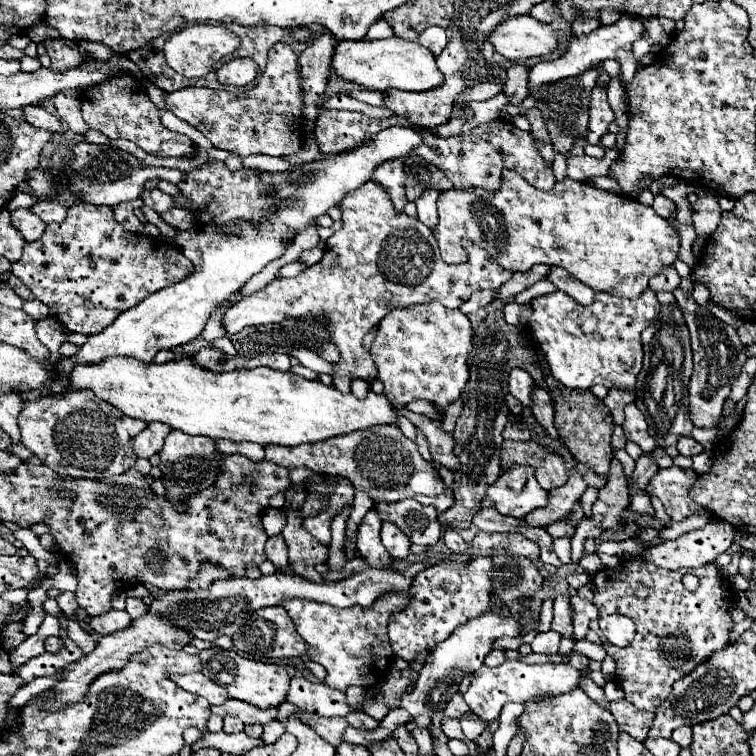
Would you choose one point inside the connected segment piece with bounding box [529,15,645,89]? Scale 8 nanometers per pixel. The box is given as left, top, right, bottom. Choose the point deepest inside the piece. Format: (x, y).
(609, 41)

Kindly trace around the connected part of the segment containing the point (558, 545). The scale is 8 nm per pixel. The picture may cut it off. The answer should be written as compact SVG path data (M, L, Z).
M571 535L565 537L557 537L553 541L555 553L561 557L561 563L571 563Z

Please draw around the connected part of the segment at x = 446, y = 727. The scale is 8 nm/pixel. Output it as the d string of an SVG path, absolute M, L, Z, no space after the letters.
M443 719L443 725L441 725L443 733L451 739L451 737L463 737L463 731L461 731L461 725L459 725L459 719Z

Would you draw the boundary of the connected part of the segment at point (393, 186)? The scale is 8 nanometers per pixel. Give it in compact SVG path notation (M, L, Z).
M405 159L387 161L387 163L379 165L379 167L373 171L373 177L371 177L371 179L375 179L377 183L381 183L381 185L387 189L387 193L391 195L397 211L401 211L403 205L407 203L405 189L403 189L403 183L405 183L403 161L405 161Z

